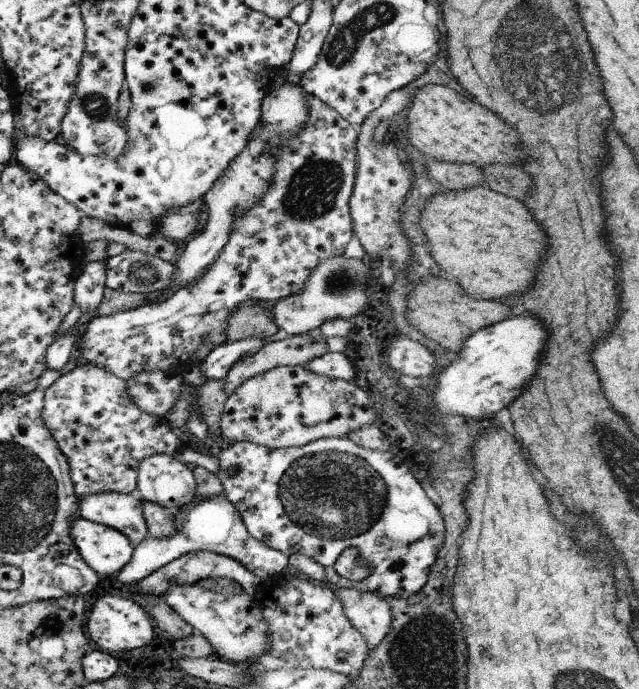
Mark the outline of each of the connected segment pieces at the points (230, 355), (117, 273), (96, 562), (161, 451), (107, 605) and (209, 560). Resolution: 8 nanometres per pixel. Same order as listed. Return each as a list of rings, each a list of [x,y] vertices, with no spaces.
[[[252,337],[234,342],[222,342],[205,356],[201,371],[210,379],[225,379],[232,365],[239,359],[256,354],[272,340]]]
[[[130,249],[108,258],[106,265],[106,287],[141,295],[162,293],[171,284],[176,271],[171,262]]]
[[[78,518],[70,532],[86,564],[103,577],[120,572],[132,558],[134,544],[115,528]]]
[[[90,362],[77,364],[72,371],[60,375],[60,378],[45,390],[42,416],[45,427],[49,428],[60,450],[68,459],[69,473],[77,497],[107,492],[134,494],[137,490],[137,474],[141,461],[152,455],[177,456],[182,448],[182,442],[172,432],[166,420],[142,412],[129,399],[125,380]]]
[[[124,592],[118,596],[116,594],[102,596],[92,605],[90,612],[88,622],[86,622],[90,638],[95,648],[102,651],[118,654],[118,652],[126,652],[126,650],[134,650],[134,648],[144,648],[154,638],[152,618],[148,616],[142,606]]]
[[[203,550],[183,554],[172,562],[165,564],[162,568],[155,570],[140,582],[131,587],[132,592],[138,592],[140,595],[163,596],[171,585],[194,585],[204,579],[227,578],[237,582],[243,592],[256,597],[259,587],[265,584],[265,580],[256,576],[246,565],[231,556],[215,553],[211,550]]]

